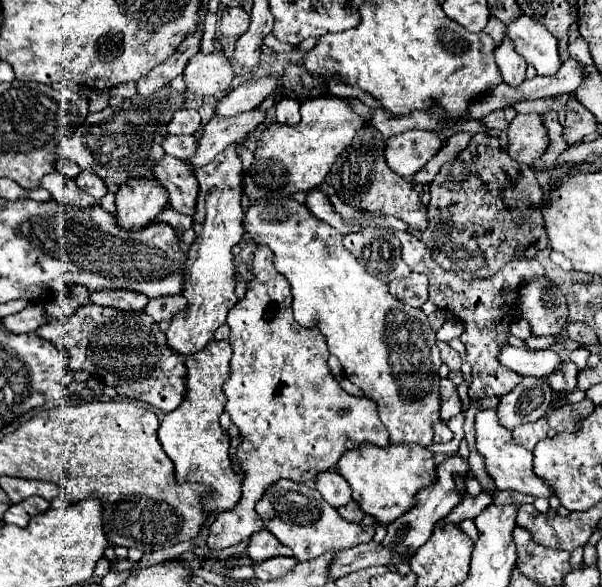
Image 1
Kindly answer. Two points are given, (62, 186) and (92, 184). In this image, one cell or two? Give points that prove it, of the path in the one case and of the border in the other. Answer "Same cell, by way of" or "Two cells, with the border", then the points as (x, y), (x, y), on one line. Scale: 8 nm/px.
Two cells, with the border (75, 178), (76, 185), (82, 191), (84, 191), (85, 194), (91, 195), (97, 202)

